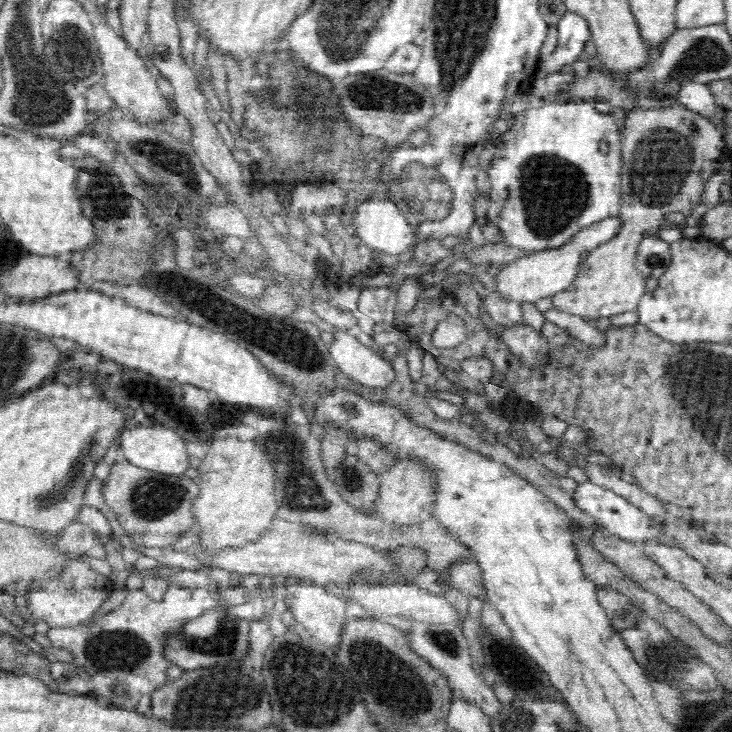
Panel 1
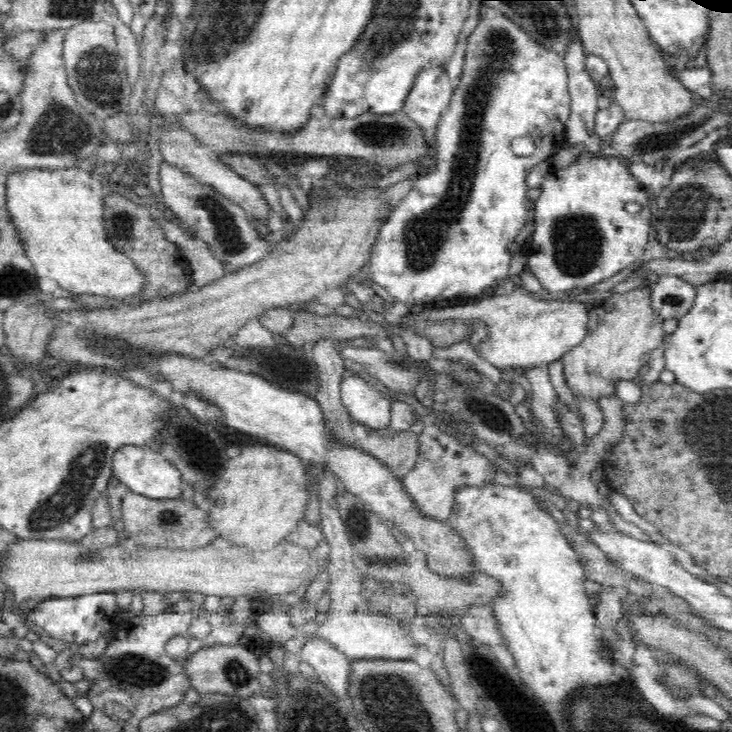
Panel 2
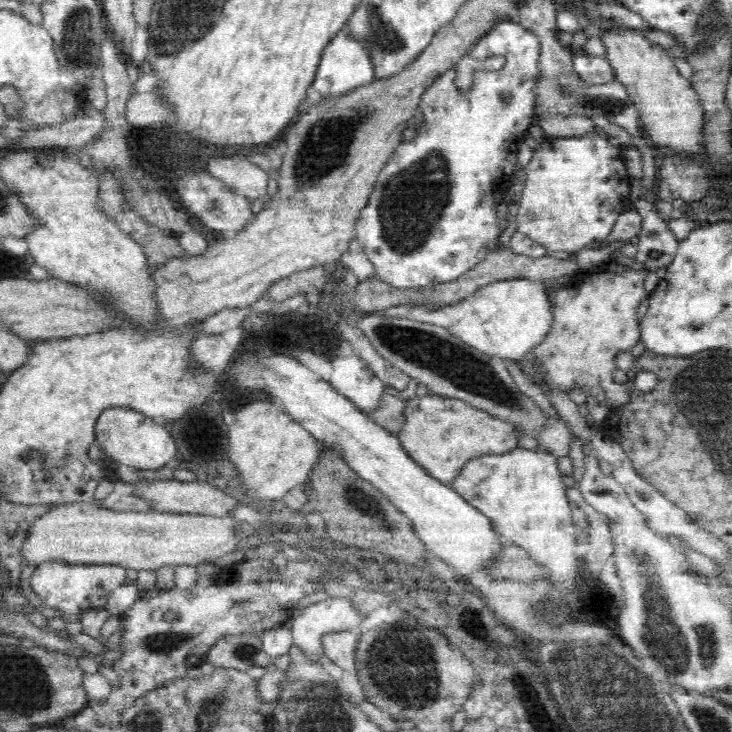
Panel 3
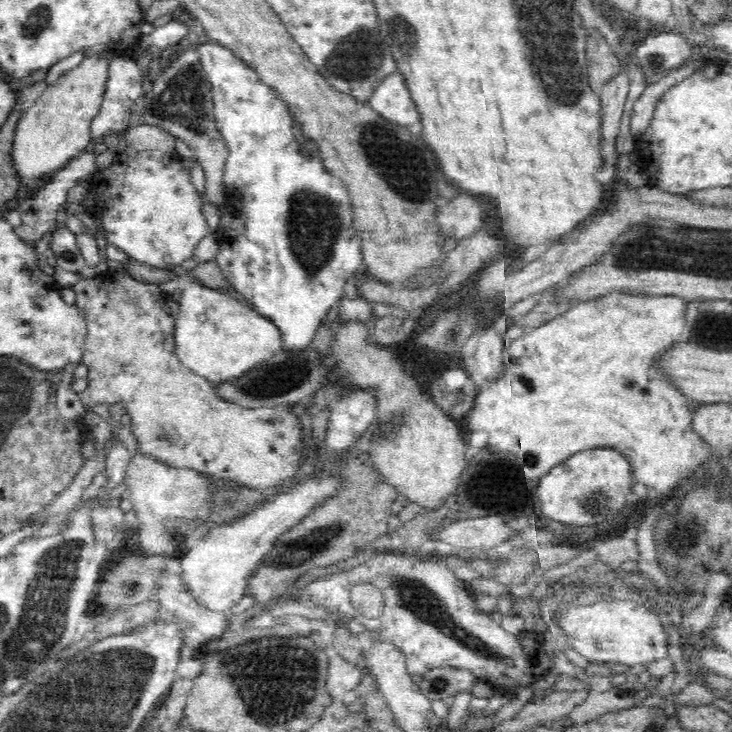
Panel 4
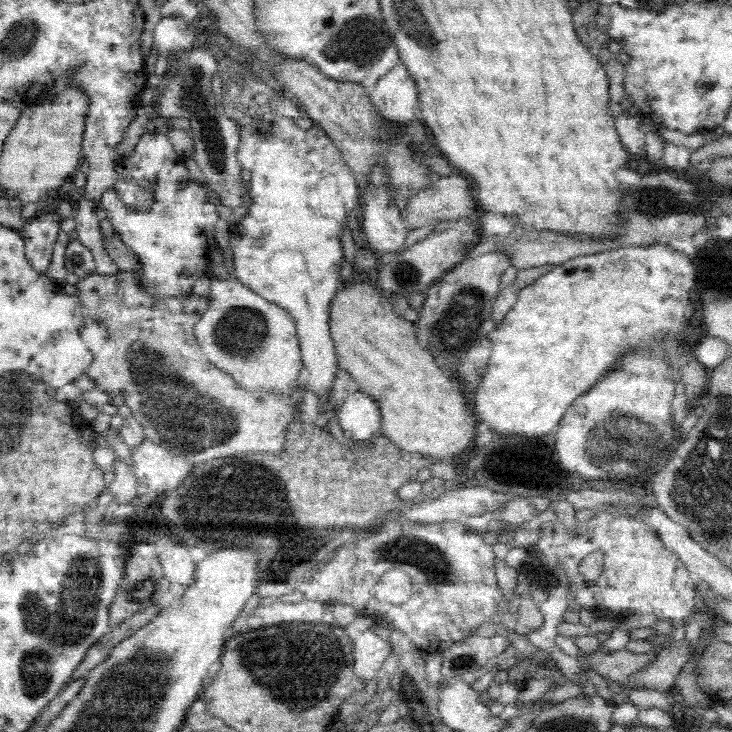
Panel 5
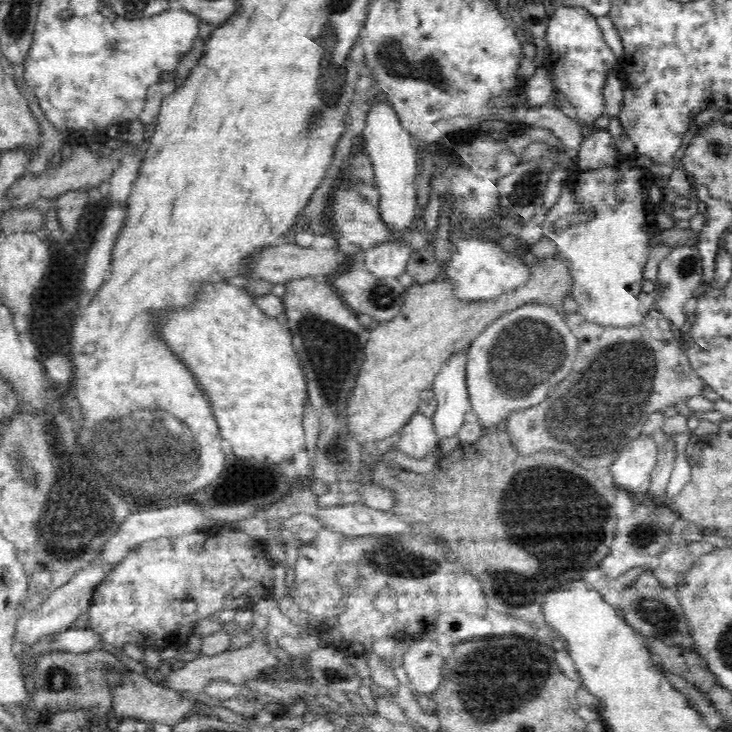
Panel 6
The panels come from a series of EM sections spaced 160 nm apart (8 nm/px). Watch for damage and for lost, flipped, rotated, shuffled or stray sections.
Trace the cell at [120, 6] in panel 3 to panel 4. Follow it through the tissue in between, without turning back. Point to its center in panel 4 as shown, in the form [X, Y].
[613, 98]

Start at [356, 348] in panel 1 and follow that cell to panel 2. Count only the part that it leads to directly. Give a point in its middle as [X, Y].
[370, 408]

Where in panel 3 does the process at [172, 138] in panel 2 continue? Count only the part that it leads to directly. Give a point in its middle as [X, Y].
[245, 178]

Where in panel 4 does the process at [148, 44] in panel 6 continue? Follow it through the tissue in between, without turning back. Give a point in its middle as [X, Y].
[716, 121]

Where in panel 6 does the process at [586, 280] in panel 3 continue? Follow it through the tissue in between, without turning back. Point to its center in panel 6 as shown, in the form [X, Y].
[621, 376]

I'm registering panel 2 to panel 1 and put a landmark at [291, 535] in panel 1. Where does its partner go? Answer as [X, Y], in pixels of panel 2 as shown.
[289, 562]

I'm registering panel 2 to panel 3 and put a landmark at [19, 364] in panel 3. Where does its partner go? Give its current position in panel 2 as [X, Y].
[30, 389]

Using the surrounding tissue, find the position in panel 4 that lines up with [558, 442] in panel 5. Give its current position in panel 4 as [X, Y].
[538, 492]

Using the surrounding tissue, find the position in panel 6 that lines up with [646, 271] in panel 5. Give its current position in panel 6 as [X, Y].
[129, 286]

